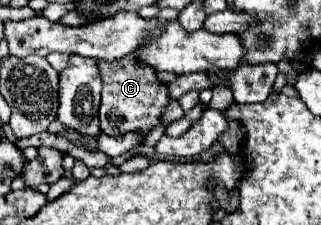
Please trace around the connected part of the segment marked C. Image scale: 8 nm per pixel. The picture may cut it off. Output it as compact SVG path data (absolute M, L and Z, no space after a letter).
M136 51L124 55L124 59L100 61L102 73L102 103L100 103L100 131L106 135L118 135L128 131L148 133L158 125L160 109L170 101L168 87L158 81L156 71L136 59Z

